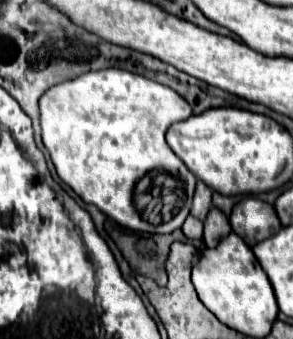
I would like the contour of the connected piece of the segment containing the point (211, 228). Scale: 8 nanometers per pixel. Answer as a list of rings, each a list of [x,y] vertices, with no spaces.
[[[212,208],[208,218],[206,218],[206,222],[204,222],[204,242],[206,242],[206,246],[214,248],[230,232],[232,232],[232,228],[230,228],[228,216],[222,210]]]

